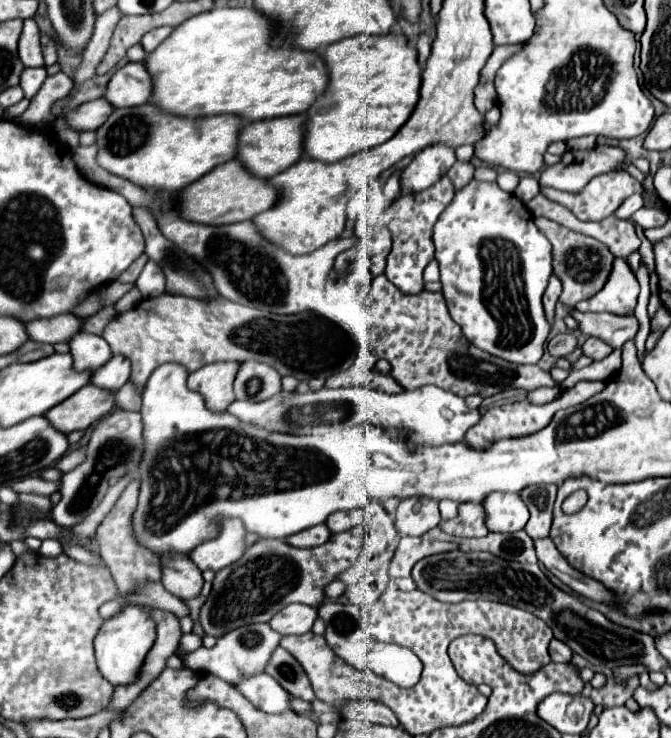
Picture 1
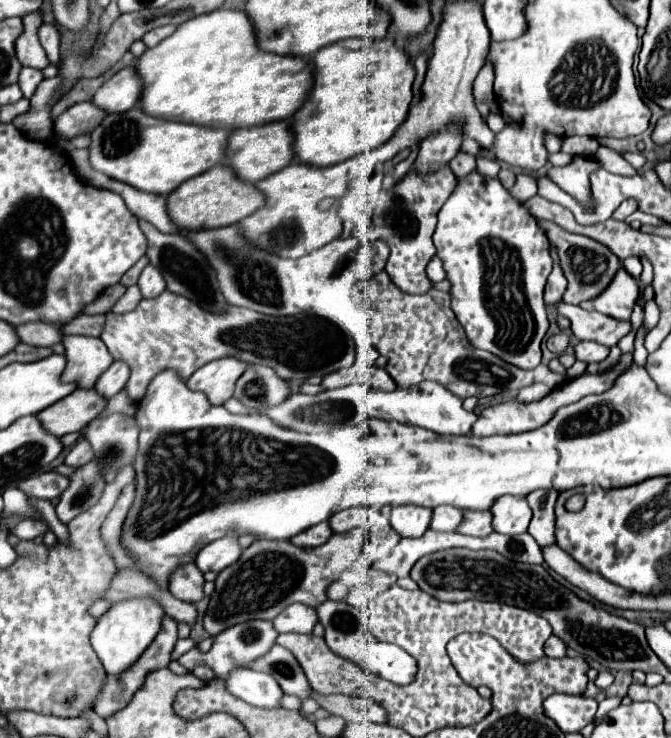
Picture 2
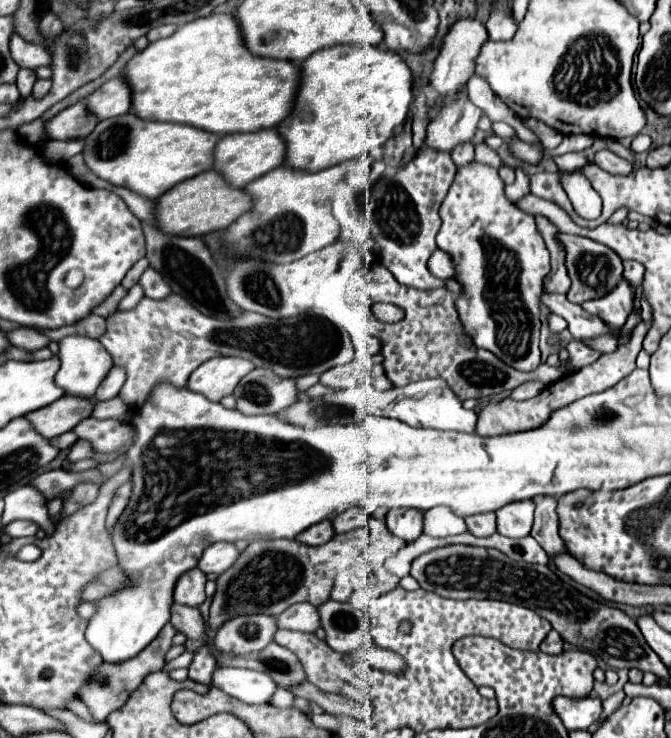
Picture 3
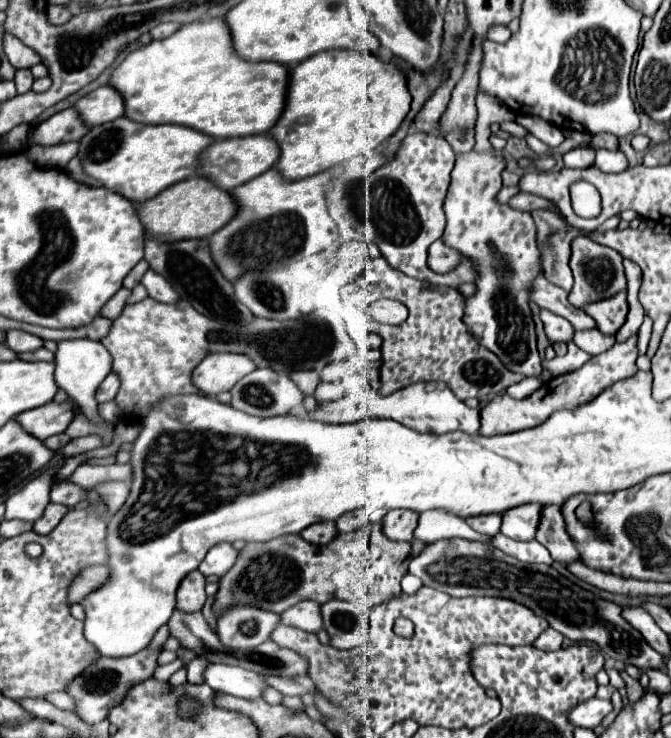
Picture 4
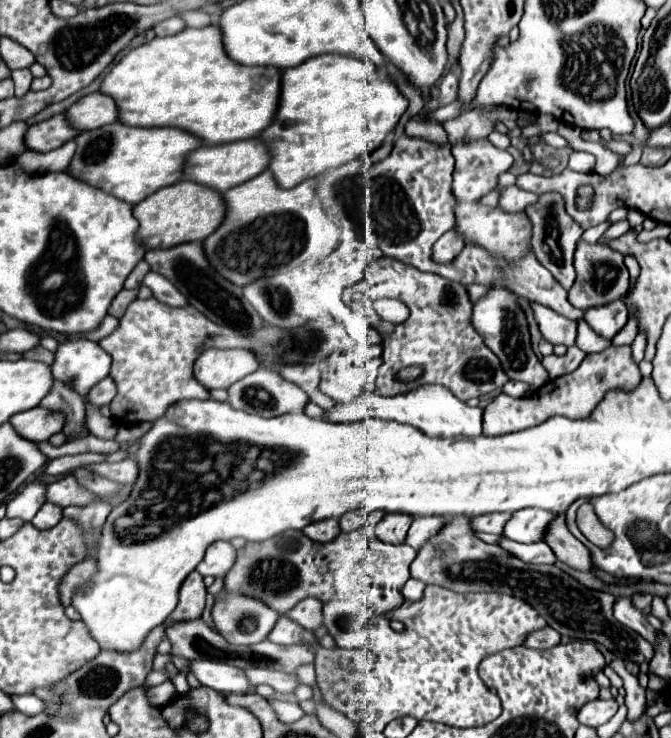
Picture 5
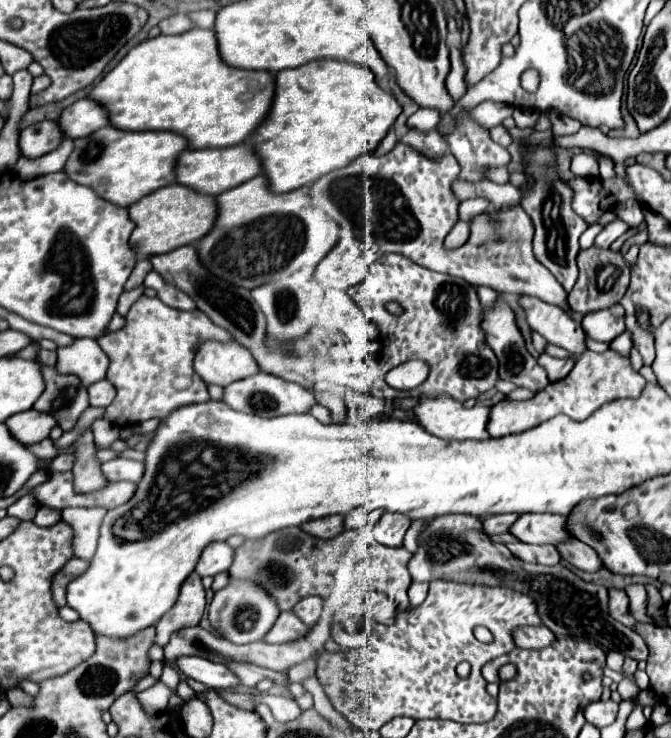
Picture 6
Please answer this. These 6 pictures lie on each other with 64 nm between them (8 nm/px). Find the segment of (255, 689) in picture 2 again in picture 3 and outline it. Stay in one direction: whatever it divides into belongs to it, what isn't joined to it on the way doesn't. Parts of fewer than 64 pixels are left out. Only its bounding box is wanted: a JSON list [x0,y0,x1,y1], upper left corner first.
[212,666,278,704]

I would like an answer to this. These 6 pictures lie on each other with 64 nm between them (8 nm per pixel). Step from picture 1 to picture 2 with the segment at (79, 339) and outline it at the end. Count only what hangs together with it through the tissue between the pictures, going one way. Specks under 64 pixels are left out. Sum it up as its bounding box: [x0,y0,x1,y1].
[60,336,114,388]

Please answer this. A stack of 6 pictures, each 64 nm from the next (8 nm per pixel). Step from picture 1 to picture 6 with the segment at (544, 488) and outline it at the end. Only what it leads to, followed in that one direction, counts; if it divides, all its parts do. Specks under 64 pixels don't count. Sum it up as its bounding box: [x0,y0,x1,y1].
[558,540,602,572]

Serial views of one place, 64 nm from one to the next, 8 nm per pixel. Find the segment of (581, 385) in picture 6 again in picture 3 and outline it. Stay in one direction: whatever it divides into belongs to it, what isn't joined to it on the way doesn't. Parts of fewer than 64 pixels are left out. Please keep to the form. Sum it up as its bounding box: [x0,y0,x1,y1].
[476,324,650,436]

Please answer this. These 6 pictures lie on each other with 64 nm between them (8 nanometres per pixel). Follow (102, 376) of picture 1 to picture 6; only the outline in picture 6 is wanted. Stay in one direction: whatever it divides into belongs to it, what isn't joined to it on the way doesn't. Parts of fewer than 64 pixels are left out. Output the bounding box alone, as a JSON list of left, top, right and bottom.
[88,380,116,408]

